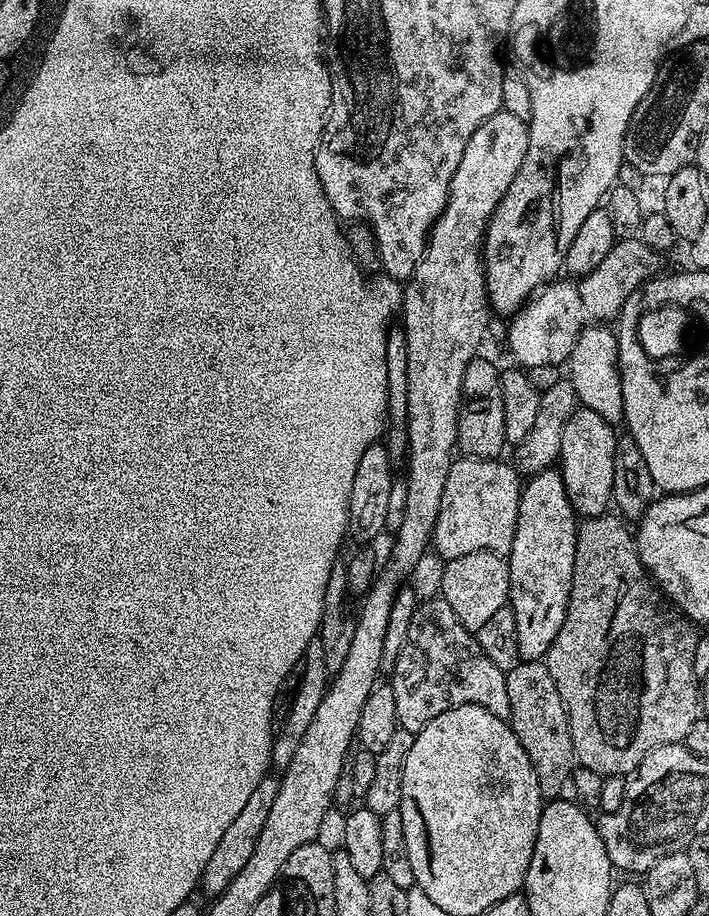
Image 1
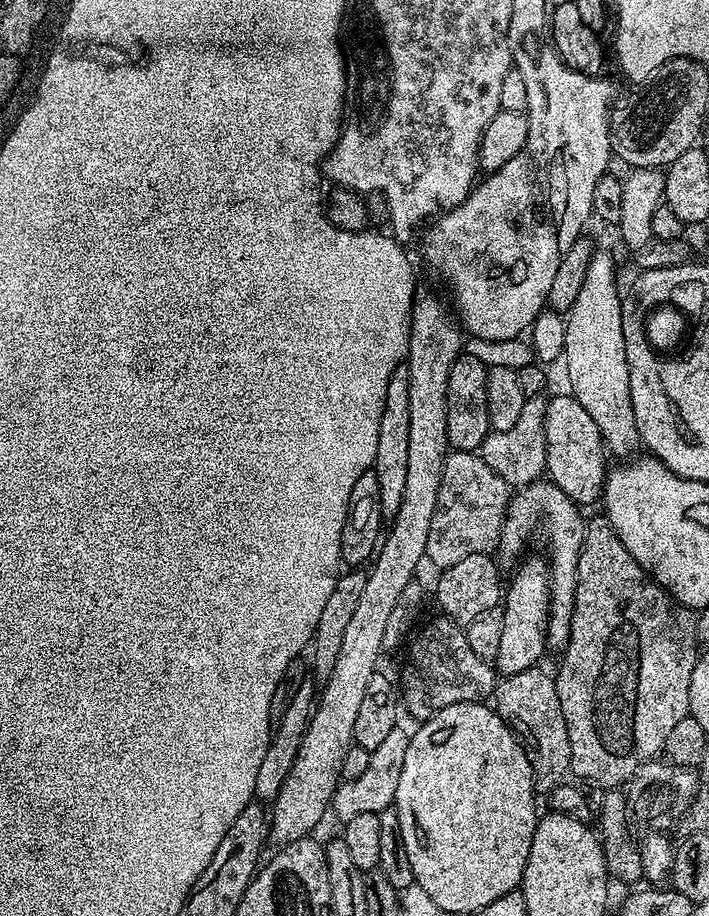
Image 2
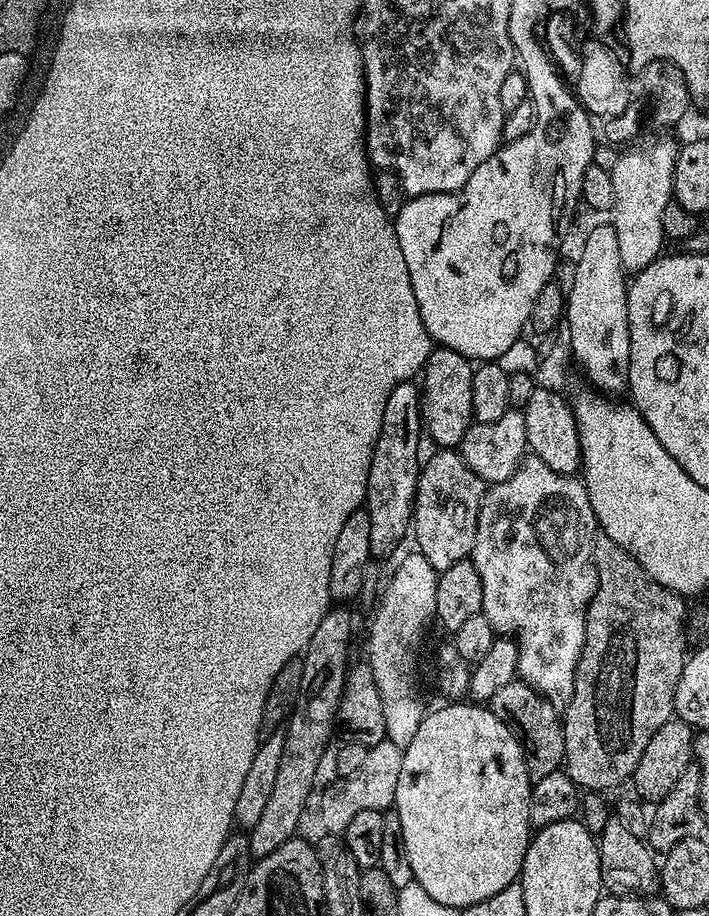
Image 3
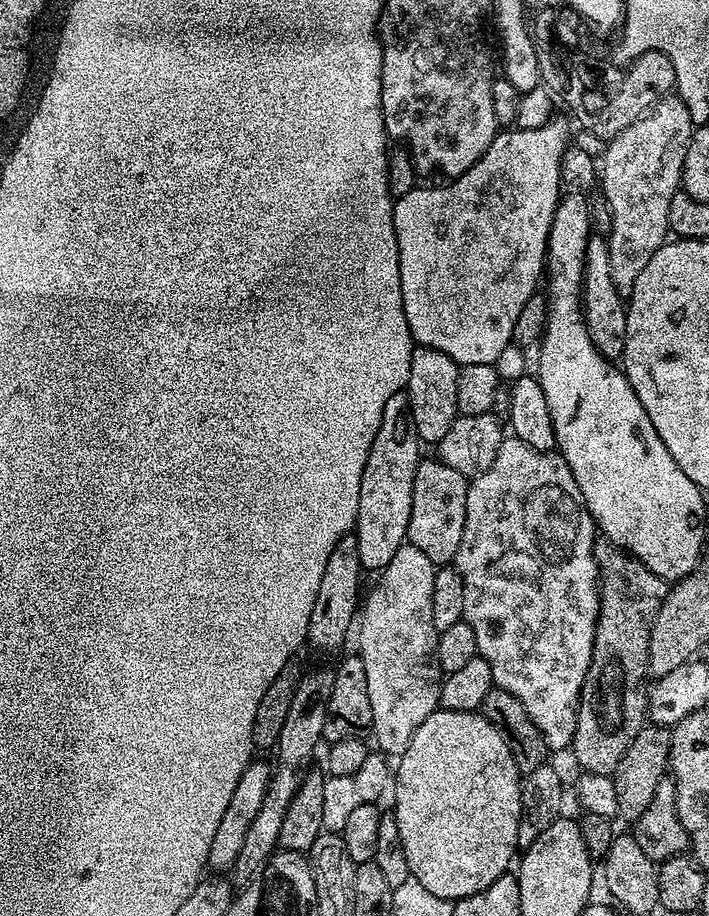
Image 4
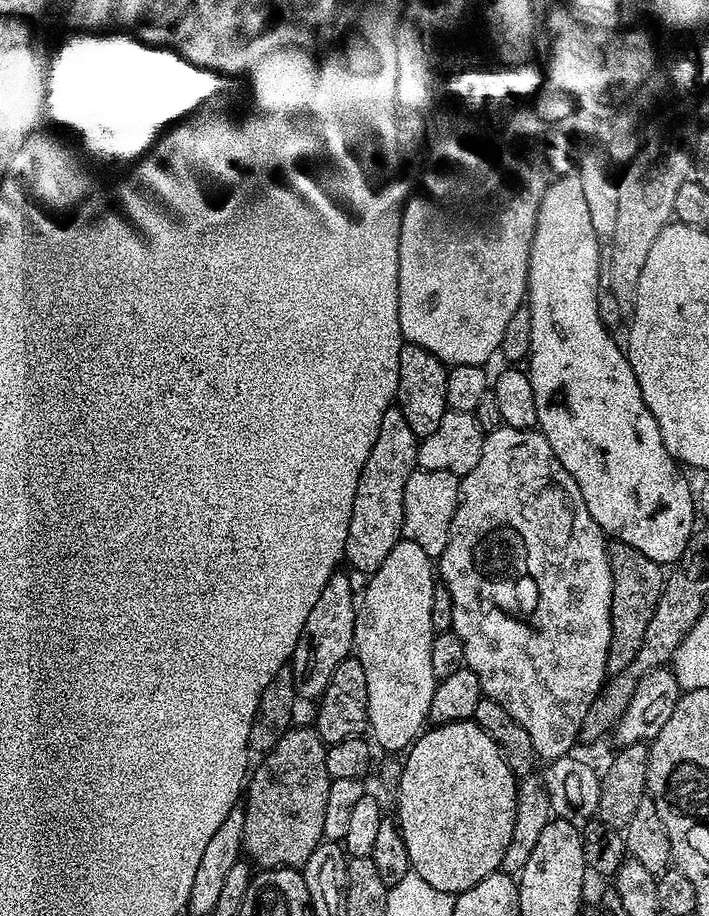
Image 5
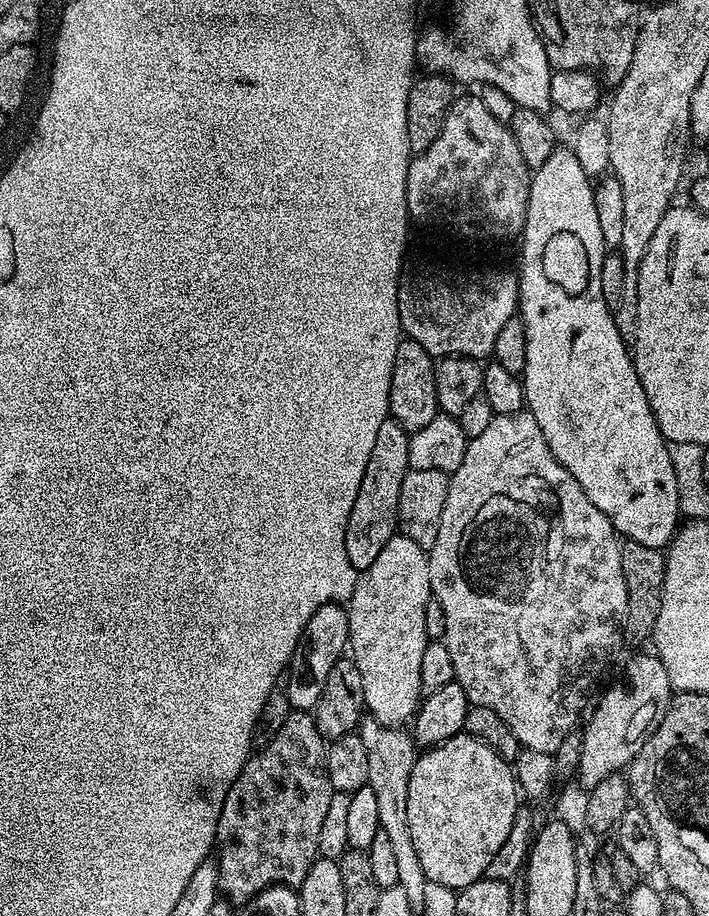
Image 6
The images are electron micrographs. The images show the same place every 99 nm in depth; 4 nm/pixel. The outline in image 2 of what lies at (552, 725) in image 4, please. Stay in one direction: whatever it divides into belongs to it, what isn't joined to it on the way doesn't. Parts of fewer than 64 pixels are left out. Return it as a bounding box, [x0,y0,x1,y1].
[498,478,586,650]

